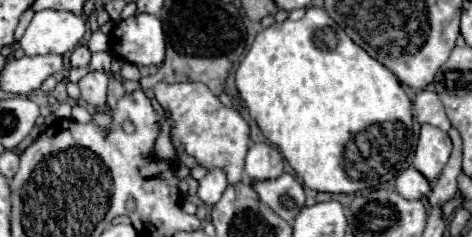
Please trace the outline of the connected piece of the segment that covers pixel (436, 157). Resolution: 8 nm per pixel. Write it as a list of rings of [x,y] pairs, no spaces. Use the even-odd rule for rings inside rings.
[[[423,124],[415,158],[413,158],[413,168],[419,170],[429,182],[433,182],[441,174],[443,166],[447,164],[449,154],[451,154],[451,140],[447,132]]]

